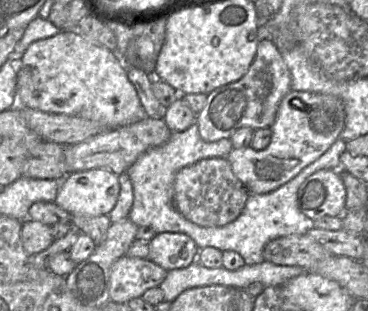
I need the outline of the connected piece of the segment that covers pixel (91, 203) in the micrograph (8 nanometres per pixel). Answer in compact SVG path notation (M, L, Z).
M105 169L68 174L61 182L55 203L70 215L108 215L120 193L118 175Z

